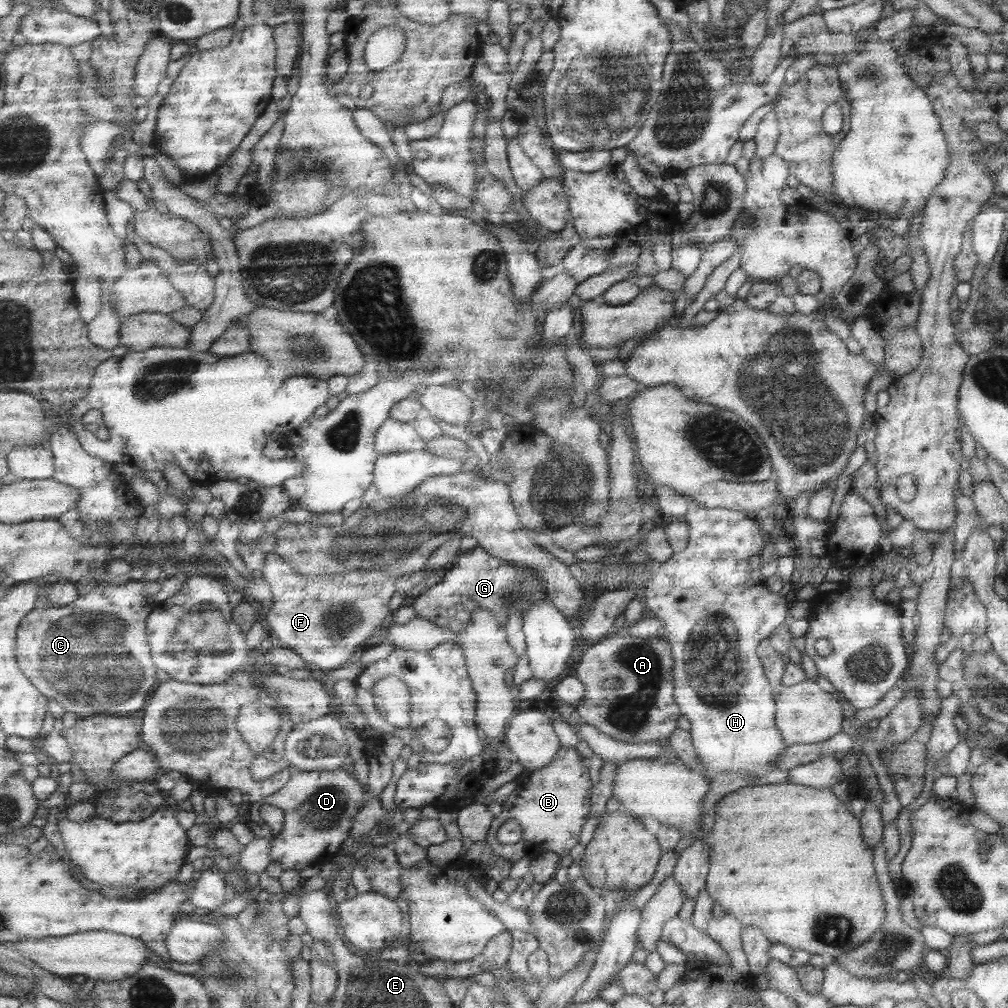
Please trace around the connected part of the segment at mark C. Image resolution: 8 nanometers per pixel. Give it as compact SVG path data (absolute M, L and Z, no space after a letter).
M132 581L125 585L102 583L92 591L86 591L80 595L80 598L62 608L57 608L48 599L50 588L46 589L46 593L41 600L37 602L37 607L22 621L19 631L19 639L17 644L18 659L21 668L25 674L30 677L30 681L50 699L49 712L59 723L66 711L76 713L78 720L88 719L97 715L117 715L128 717L134 712L145 710L150 698L148 694L153 694L152 690L160 686L158 680L158 666L154 661L152 644L149 641L149 616L153 614L156 607L150 606L151 598L146 592L146 582Z

